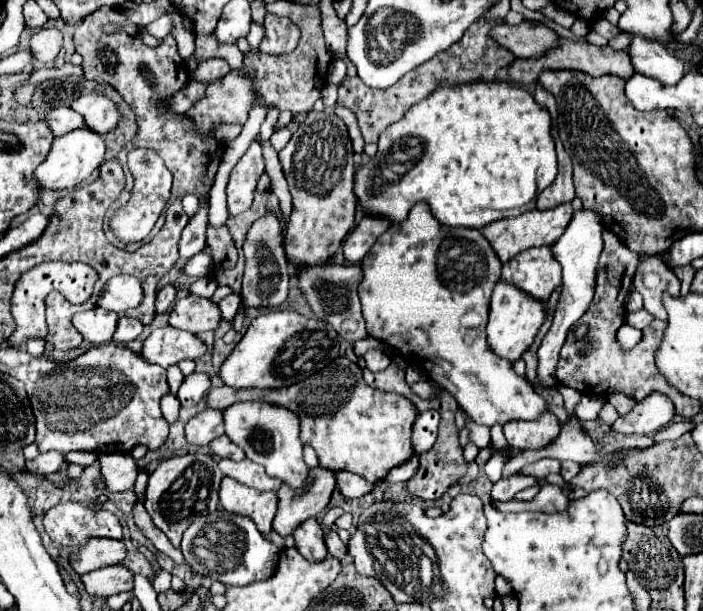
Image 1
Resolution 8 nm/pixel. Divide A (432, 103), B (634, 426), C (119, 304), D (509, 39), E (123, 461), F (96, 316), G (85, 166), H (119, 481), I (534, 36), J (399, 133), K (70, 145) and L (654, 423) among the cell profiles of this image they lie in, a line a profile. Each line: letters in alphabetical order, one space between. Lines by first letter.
A J
B L
C
D I
E H
F
G K

